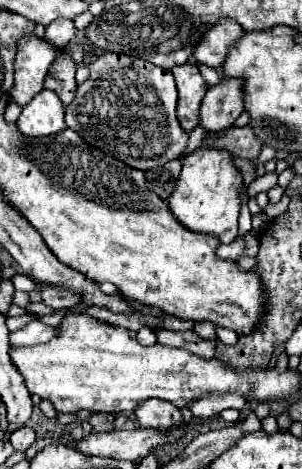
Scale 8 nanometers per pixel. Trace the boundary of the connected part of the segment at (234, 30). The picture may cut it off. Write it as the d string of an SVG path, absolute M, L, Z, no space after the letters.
M220 18L202 36L200 44L194 50L194 58L218 70L226 58L228 46L232 46L240 36L242 36L242 26L234 22L234 18Z

